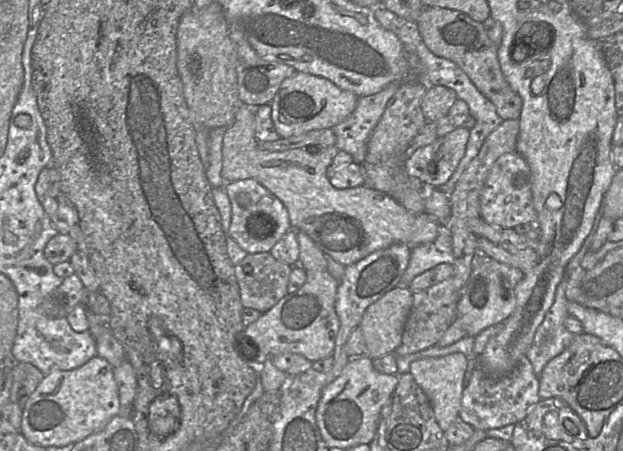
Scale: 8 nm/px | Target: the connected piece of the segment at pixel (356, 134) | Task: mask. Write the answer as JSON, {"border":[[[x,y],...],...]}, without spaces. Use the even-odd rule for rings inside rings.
{"border":[[[391,83],[378,93],[359,97],[355,110],[332,130],[336,135],[335,147],[349,153],[355,162],[363,163],[367,154],[369,137],[383,115],[388,101],[397,91],[401,83]]]}

